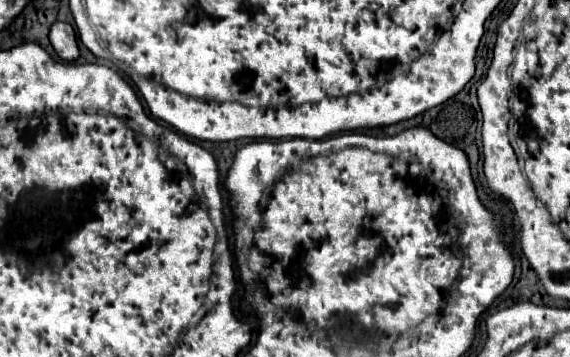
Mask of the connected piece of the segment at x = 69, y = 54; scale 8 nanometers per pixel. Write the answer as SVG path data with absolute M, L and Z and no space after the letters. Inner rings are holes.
M55 22L51 26L49 40L51 40L55 52L59 54L59 58L63 58L63 60L75 60L79 56L77 38L75 38L75 30L73 30L71 24L67 24L67 22Z

